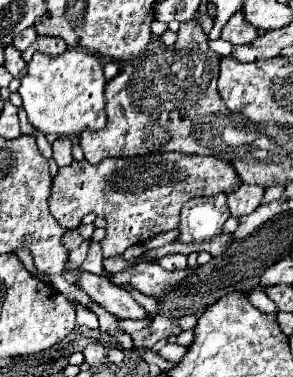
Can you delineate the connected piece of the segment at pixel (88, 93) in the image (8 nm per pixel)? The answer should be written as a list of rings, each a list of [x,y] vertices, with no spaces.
[[[67,50],[61,56],[45,56],[41,52],[33,54],[33,60],[27,64],[27,76],[21,78],[19,96],[23,100],[23,108],[31,126],[35,126],[41,134],[55,136],[79,136],[83,130],[99,130],[105,126],[105,98],[103,98],[105,78],[103,66],[97,56],[81,50]]]

